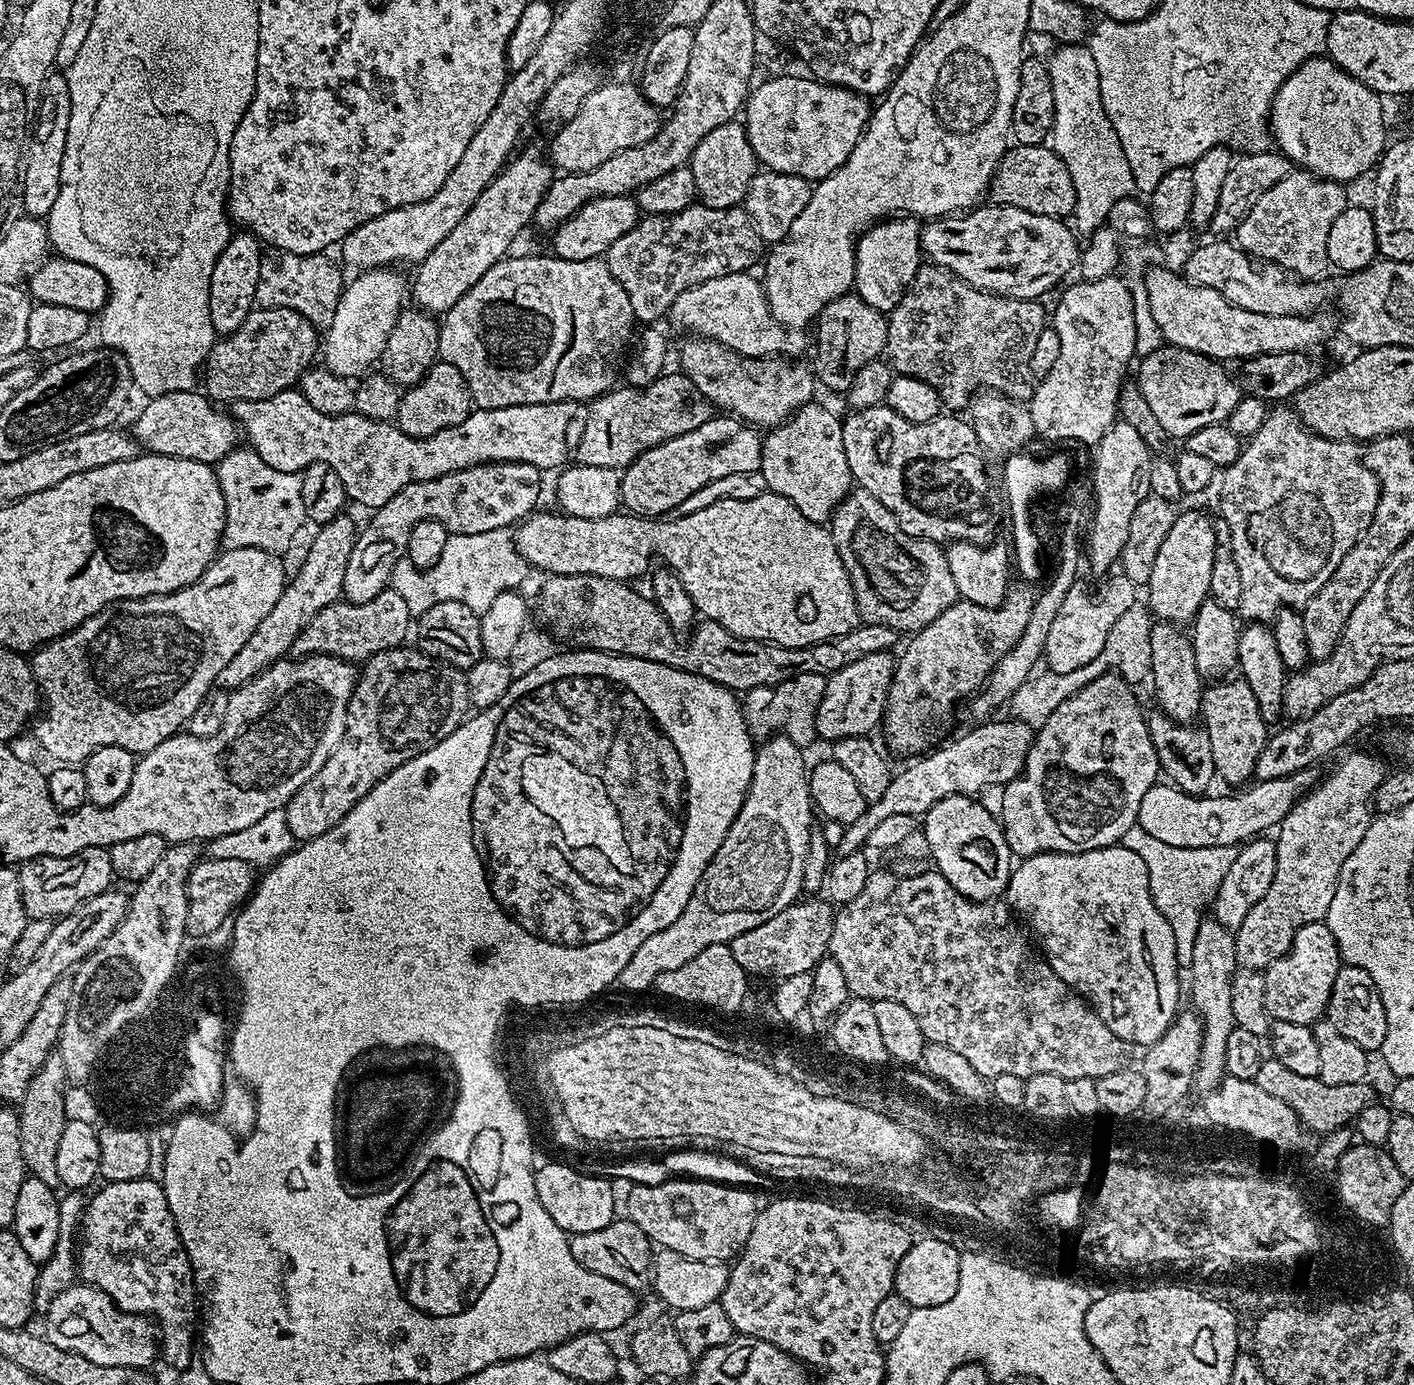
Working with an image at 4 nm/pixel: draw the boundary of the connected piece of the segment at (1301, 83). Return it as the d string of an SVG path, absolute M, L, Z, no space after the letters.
M1317 58L1306 61L1290 78L1282 82L1276 92L1270 113L1270 132L1276 135L1275 147L1283 152L1293 165L1325 180L1349 182L1363 172L1371 173L1386 147L1384 140L1384 104L1379 92L1370 90L1358 78L1346 74L1333 60Z

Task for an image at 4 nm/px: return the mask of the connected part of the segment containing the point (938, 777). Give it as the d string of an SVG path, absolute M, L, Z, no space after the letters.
M996 719L977 723L974 726L977 728L962 733L949 744L933 747L927 754L913 759L909 768L902 769L900 773L897 771L882 796L868 805L872 810L872 825L878 826L878 822L891 818L893 814L922 818L930 806L934 806L934 802L942 802L942 798L975 797L986 786L1006 785L1018 776L1024 769L1032 745L1033 729L1020 720Z

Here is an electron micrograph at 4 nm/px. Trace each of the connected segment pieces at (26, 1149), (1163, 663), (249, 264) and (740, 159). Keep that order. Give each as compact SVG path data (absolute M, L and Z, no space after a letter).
M59 1054L48 1056L38 1074L34 1074L26 1094L18 1102L22 1158L31 1176L46 1182L46 1186L54 1189L61 1187L58 1178L58 1141L62 1139L62 1130L70 1119L68 1108L64 1105L64 1091L68 1088L68 1079L68 1065L62 1057Z
M1167 622L1153 623L1150 630L1150 684L1156 687L1156 700L1159 711L1165 712L1172 720L1186 724L1201 715L1200 699L1204 696L1205 685L1194 662L1192 637L1183 627Z
M247 230L237 231L228 240L226 250L214 262L214 274L210 274L210 322L217 337L230 335L254 311L256 304L256 287L260 273L261 241Z
M738 120L724 123L706 134L695 147L688 167L694 176L697 197L701 203L712 209L739 207L758 171L758 161L748 142L743 123Z

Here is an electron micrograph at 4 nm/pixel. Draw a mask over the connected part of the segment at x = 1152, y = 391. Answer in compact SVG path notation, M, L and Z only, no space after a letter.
M1162 346L1143 357L1139 363L1140 389L1169 438L1186 438L1194 434L1194 430L1202 430L1202 426L1225 423L1234 406L1238 406L1242 395L1241 385L1219 360L1185 348Z

